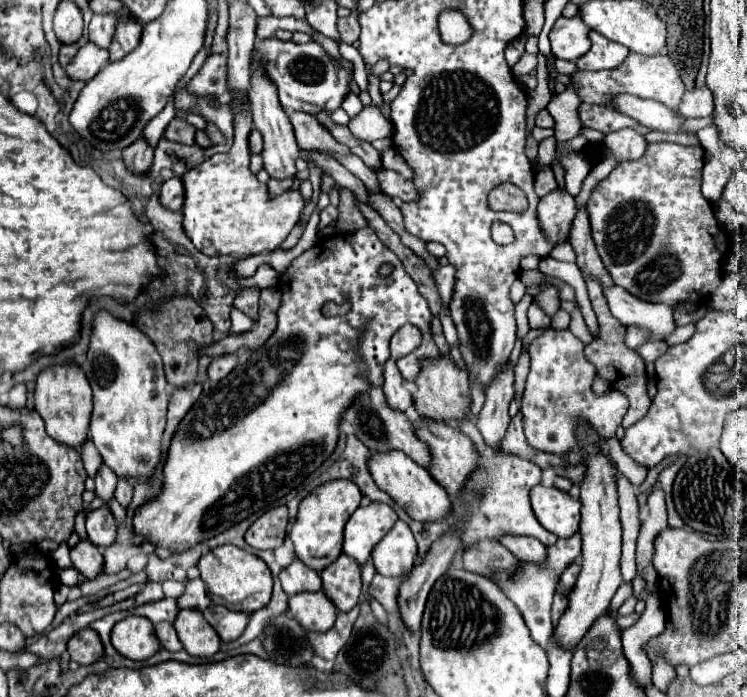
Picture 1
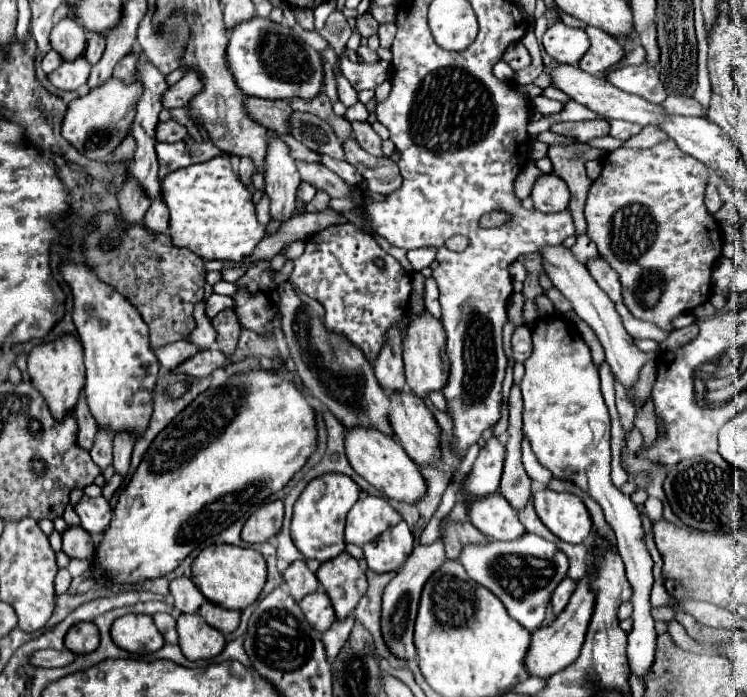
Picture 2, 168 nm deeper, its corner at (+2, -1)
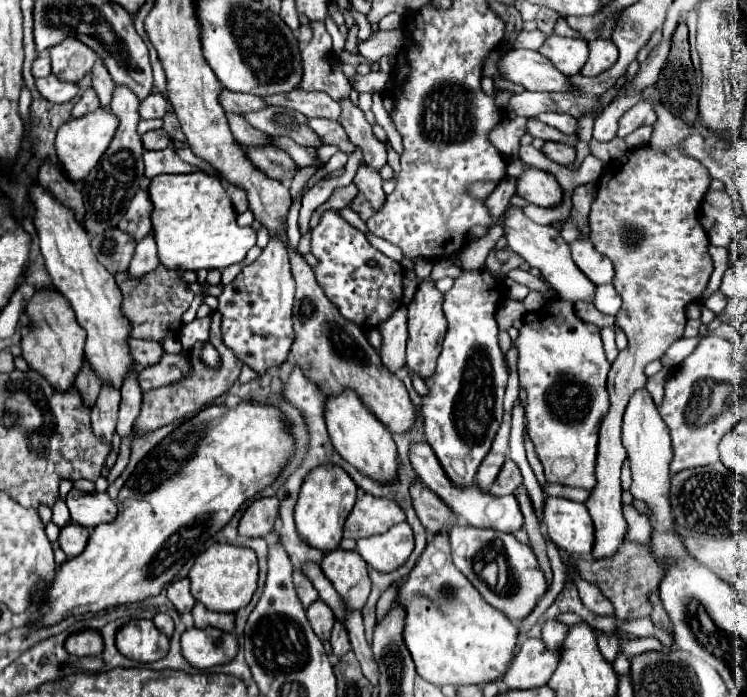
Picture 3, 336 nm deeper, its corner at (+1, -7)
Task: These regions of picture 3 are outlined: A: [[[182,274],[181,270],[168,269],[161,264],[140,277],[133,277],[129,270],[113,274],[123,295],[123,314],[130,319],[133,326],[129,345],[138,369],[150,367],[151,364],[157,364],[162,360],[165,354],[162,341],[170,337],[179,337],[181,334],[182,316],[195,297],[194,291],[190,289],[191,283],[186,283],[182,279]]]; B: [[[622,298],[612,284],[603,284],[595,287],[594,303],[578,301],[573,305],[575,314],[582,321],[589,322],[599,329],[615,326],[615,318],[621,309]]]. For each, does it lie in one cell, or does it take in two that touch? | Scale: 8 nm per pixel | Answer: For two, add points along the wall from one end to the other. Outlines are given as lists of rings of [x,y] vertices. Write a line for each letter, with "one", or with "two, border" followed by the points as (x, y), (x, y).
A: two, border (131, 338), (156, 340), (160, 344)
B: two, border (594, 303), (599, 310), (615, 317)

